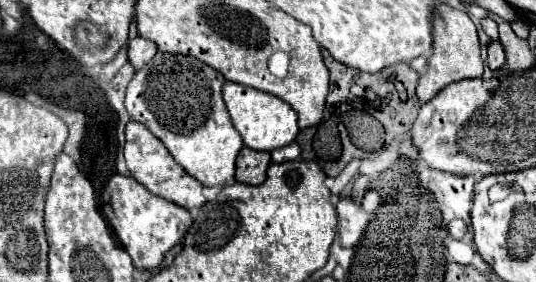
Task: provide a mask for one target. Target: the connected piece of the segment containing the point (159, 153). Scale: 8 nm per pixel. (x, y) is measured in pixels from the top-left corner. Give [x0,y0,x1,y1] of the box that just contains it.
[124,121,205,209]

